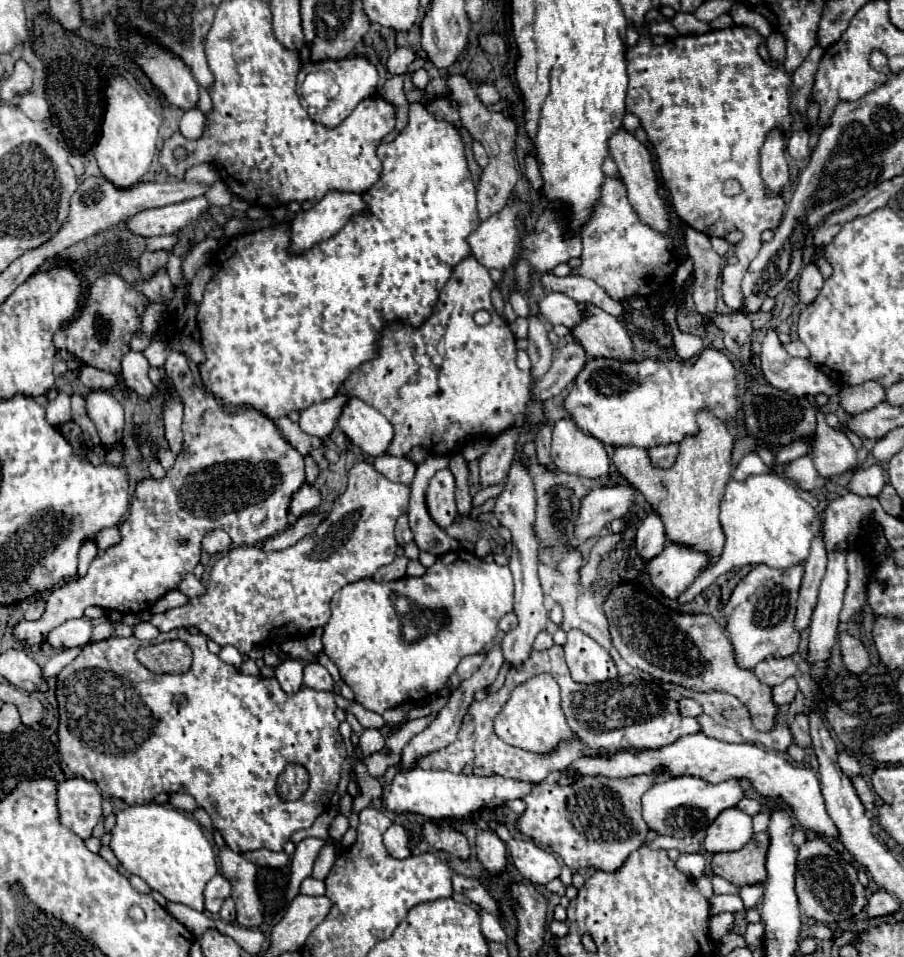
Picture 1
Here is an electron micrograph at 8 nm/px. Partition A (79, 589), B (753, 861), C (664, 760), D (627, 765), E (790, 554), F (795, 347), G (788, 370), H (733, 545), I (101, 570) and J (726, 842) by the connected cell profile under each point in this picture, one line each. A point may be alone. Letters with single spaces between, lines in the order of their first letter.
A I
B
C D
E H
F
G
J

